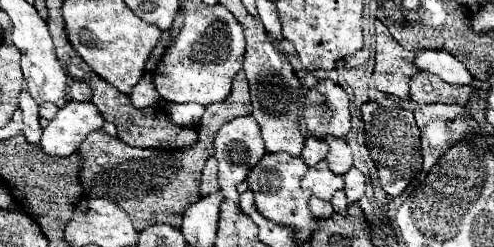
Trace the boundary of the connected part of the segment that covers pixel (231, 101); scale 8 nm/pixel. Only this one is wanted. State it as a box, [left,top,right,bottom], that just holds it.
[78,71,252,231]

